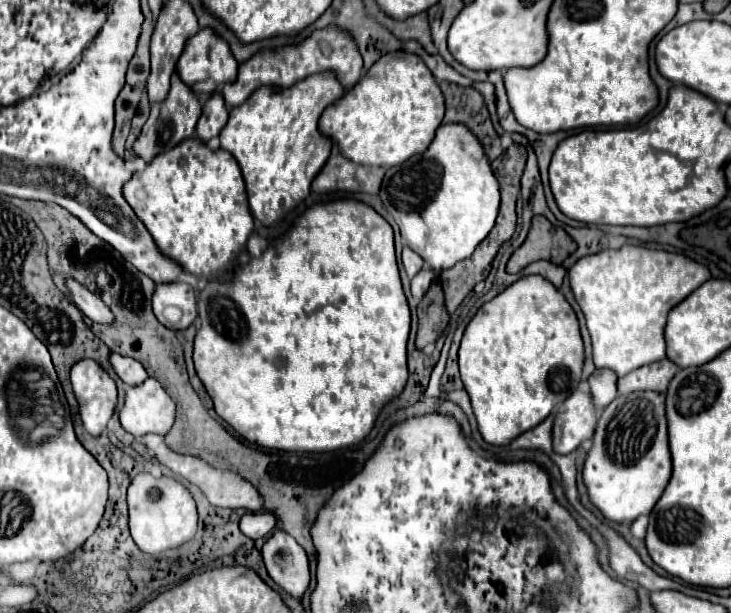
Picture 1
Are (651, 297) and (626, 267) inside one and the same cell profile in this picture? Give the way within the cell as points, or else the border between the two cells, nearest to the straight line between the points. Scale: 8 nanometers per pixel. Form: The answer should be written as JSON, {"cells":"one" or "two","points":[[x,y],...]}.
{"cells":"one","points":[[642,301]]}

